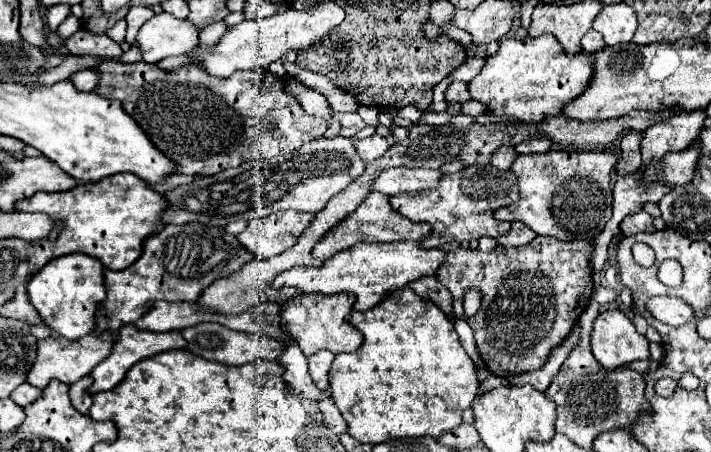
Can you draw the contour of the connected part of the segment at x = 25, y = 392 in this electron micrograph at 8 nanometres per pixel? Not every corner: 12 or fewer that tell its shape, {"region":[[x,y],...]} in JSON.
{"region":[[22,383],[10,399],[26,407],[40,397],[42,389]]}

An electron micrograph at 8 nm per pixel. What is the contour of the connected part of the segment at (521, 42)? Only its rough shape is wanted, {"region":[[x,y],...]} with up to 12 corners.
{"region":[[552,35],[508,37],[472,99],[494,117],[558,117],[594,75]]}

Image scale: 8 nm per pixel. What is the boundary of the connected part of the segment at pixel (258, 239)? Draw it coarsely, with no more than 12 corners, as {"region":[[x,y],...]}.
{"region":[[272,213],[238,239],[260,259],[290,249],[312,213]]}

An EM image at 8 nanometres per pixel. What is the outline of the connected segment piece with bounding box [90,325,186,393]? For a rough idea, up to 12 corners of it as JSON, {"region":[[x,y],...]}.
{"region":[[120,329],[92,369],[90,393],[114,389],[142,359],[186,347],[180,331]]}

